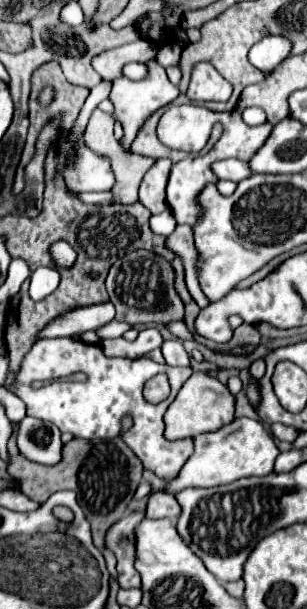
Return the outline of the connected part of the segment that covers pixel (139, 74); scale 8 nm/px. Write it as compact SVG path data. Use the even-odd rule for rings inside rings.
M126 63L122 67L122 73L128 79L144 79L146 77L146 65L144 63Z

